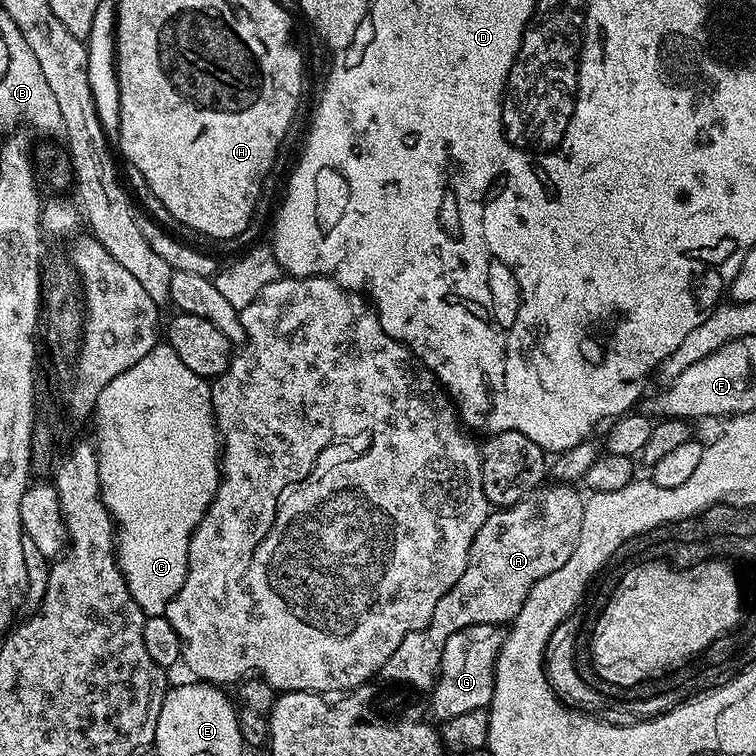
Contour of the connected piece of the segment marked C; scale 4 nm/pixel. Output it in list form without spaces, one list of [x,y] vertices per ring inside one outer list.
[[[166,342],[157,343],[156,347],[146,354],[130,370],[122,370],[96,403],[94,413],[96,419],[96,440],[94,447],[98,458],[98,478],[100,479],[100,496],[104,499],[104,505],[108,508],[112,516],[112,523],[116,530],[116,560],[120,564],[122,574],[126,578],[126,586],[138,602],[138,606],[143,610],[145,617],[162,616],[166,606],[182,590],[182,582],[186,582],[186,570],[188,569],[188,555],[190,554],[190,538],[196,533],[197,526],[202,522],[210,502],[216,499],[216,491],[220,485],[220,473],[222,471],[222,444],[218,439],[218,429],[216,421],[212,415],[212,389],[209,381],[205,377],[194,374],[194,370],[189,370],[186,362],[174,354],[174,350]]]

